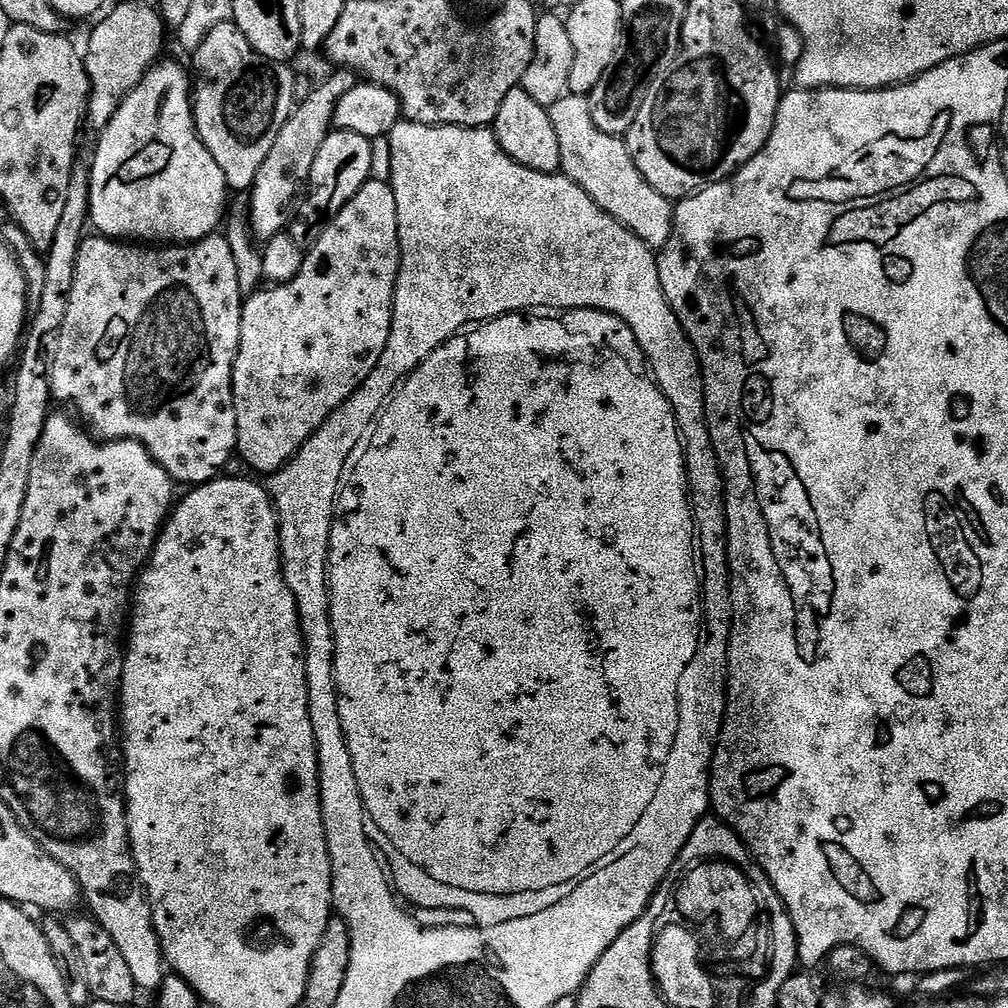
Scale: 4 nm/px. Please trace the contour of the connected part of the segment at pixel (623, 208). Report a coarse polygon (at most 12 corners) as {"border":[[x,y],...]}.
{"border":[[587,96],[548,109],[560,172],[648,247],[666,246],[673,201],[602,134]]}

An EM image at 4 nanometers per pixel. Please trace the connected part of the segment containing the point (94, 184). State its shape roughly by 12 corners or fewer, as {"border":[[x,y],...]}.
{"border":[[157,62],[94,144],[90,224],[193,244],[228,183],[189,69]]}

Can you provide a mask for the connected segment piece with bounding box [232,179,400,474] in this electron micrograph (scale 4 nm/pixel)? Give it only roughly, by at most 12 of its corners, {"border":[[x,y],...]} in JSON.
{"border":[[368,183],[243,301],[236,452],[271,474],[390,338],[398,202]]}

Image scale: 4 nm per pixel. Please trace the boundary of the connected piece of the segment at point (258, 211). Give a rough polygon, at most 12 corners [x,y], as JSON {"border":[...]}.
{"border":[[355,72],[293,107],[247,197],[257,241],[287,229]]}

